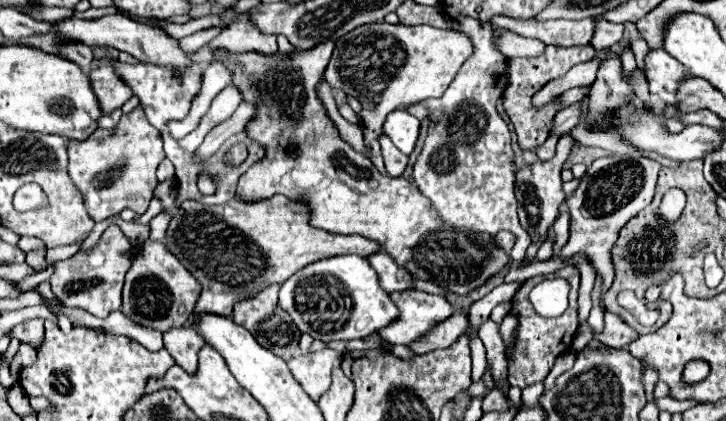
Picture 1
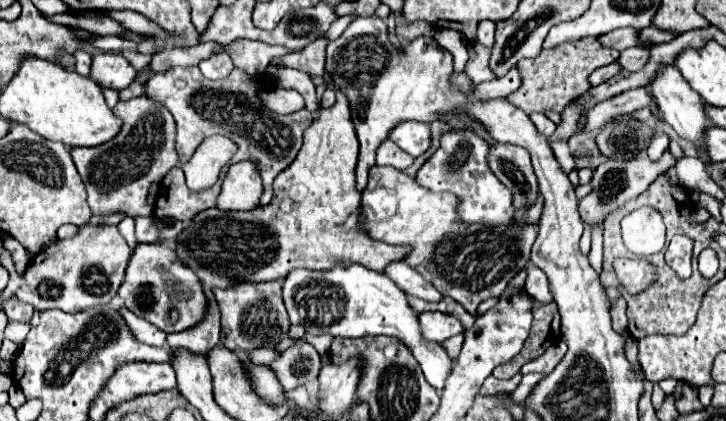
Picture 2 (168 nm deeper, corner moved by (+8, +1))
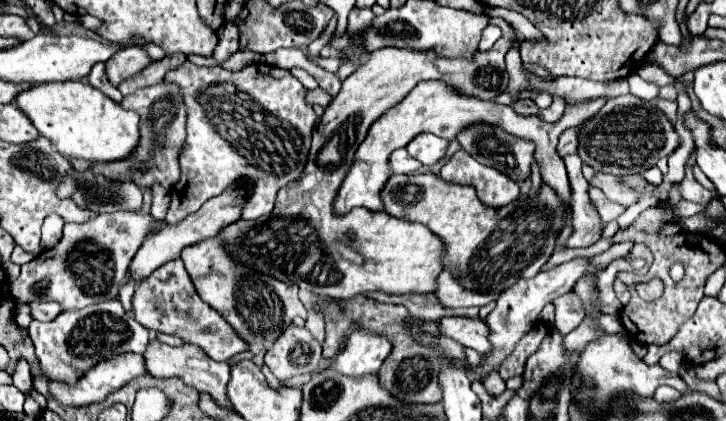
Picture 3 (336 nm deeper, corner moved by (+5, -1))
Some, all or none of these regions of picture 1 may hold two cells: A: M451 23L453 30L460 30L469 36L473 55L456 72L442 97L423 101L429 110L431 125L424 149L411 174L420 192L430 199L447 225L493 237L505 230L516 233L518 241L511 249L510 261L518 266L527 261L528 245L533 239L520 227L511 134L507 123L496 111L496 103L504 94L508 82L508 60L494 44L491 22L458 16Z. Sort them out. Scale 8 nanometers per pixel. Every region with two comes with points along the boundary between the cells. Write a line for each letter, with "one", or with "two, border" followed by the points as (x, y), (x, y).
A: one

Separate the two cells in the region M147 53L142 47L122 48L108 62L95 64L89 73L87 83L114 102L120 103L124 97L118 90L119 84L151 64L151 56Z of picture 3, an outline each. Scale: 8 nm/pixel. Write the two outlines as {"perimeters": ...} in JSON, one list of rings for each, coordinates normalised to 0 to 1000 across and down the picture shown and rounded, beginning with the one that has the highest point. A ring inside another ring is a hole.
{"perimeters":[[[[186,109],[163,119],[146,147],[149,188],[163,207],[174,185],[194,171],[197,162],[201,162],[209,147],[208,133],[202,126],[196,112]]],[[[134,150],[128,157],[125,173],[123,173],[120,197],[142,219],[142,223],[146,223],[147,230],[157,238],[157,242],[165,245],[171,233],[167,219],[164,219],[163,207],[149,188],[146,150]]]]}

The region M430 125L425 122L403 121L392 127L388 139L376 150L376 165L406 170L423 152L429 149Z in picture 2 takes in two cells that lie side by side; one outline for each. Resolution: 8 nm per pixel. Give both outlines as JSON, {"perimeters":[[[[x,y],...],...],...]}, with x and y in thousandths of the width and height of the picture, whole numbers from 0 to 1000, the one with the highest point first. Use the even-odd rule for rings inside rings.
{"perimeters":[[[[555,287],[540,302],[534,330],[572,378],[591,354],[592,311],[592,297],[585,290]]],[[[536,330],[529,333],[519,352],[517,378],[518,392],[534,394],[552,406],[559,404],[572,380],[569,371],[556,361]]]]}

